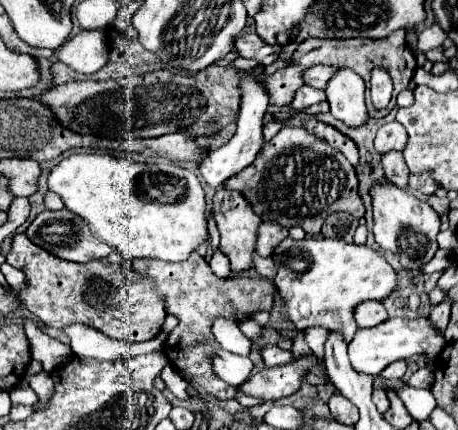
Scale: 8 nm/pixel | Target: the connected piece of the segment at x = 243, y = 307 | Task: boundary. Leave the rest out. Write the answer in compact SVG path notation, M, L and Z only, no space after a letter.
M192 252L188 260L184 262L162 262L162 260L150 260L140 258L132 262L132 270L138 274L150 278L154 282L154 288L160 296L164 296L166 312L178 318L178 326L168 334L166 338L166 356L170 364L190 382L204 388L208 394L212 394L218 400L228 400L236 396L236 388L230 384L224 384L214 372L212 358L216 350L220 350L220 344L214 340L212 324L216 318L232 318L238 324L250 320L256 312L270 312L274 306L274 294L276 286L270 278L252 278L252 276L228 276L218 278L206 258L202 258L198 252Z

